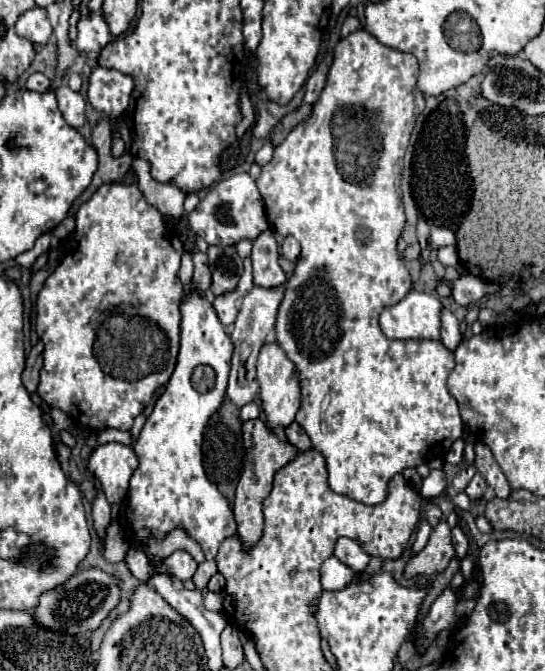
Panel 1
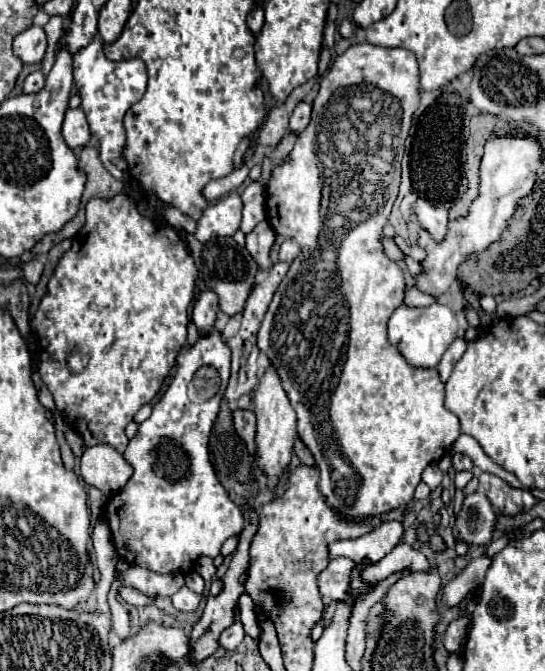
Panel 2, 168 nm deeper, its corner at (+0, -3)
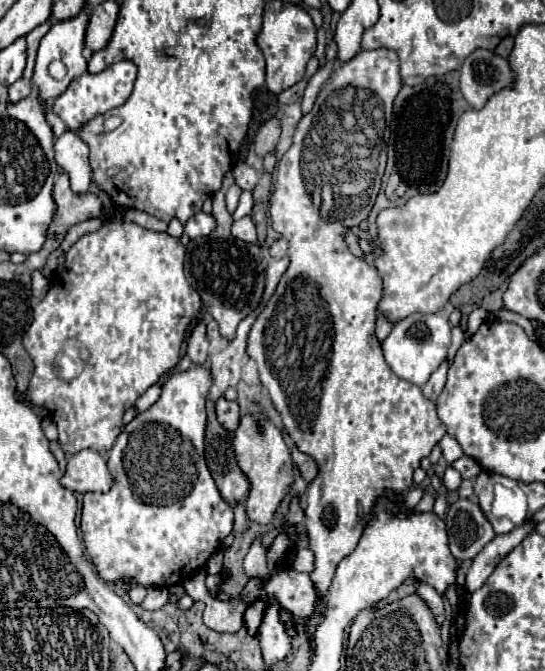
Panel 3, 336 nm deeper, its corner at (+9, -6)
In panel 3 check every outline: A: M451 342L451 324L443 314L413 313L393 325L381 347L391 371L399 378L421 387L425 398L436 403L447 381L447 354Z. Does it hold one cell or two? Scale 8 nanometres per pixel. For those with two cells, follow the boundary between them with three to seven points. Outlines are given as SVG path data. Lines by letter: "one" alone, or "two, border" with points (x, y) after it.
A: two, border (446, 360), (432, 373), (422, 387)

